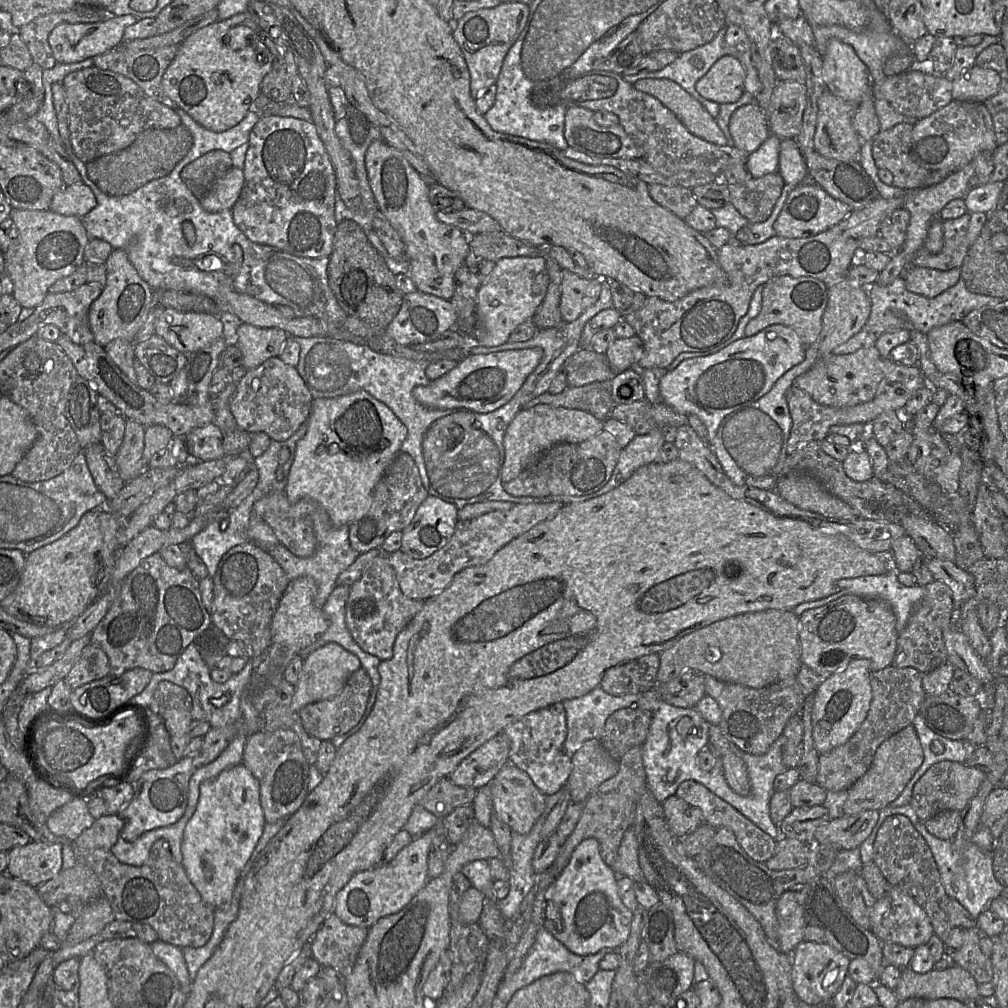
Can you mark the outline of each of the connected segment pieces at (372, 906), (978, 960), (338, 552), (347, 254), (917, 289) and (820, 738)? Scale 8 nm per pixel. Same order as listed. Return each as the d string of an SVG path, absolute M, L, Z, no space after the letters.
M430 829L403 848L388 863L356 873L336 894L333 913L345 924L369 929L380 918L402 910L428 881L428 854L437 834Z
M964 929L963 945L950 959L968 971L978 984L993 981L993 968L990 957L987 957L980 948L978 929Z
M272 491L253 505L252 518L263 519L265 514L276 514L282 517L293 518L311 517L317 539L316 551L312 556L306 558L298 557L281 543L267 552L281 565L290 581L303 576L310 577L315 581L317 590L314 604L322 608L331 592L337 586L339 575L361 555L350 544L349 525L335 525L324 508L314 500L303 499L295 504L290 503L284 491Z
M353 220L337 223L333 239L333 249L327 267L328 283L340 307L352 317L367 323L373 329L373 337L366 345L372 350L386 355L411 361L454 360L461 362L470 355L468 343L444 351L417 351L411 346L402 346L388 337L386 329L398 314L404 294L399 290L395 275L387 267L385 260L370 244L364 230Z
M911 266L900 276L908 291L933 298L952 287L960 279L960 269L941 271L926 267Z
M858 659L837 671L823 682L814 693L811 721L813 742L820 755L846 743L867 717L872 701L870 662Z

